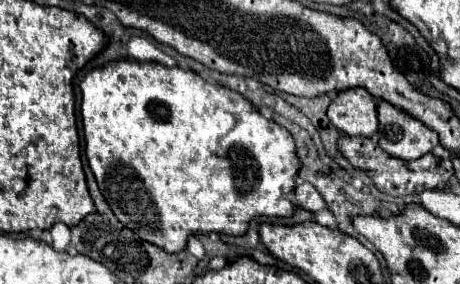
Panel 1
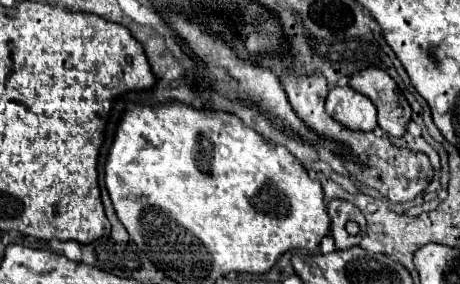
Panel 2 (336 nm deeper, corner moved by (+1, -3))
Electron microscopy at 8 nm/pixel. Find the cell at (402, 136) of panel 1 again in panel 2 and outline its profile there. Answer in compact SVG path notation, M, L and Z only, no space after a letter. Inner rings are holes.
M366 69L350 77L350 87L370 97L378 109L378 125L390 137L404 137L412 119L412 109L400 93L396 81L382 69Z

